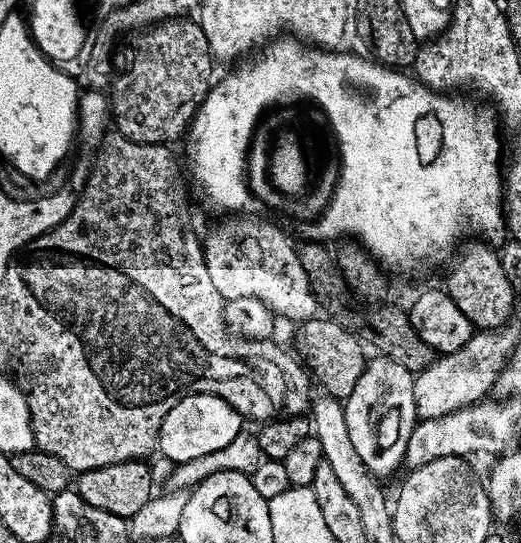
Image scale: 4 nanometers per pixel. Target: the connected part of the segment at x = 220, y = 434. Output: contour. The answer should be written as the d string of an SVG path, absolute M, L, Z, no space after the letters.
M186 394L174 404L161 425L159 435L160 453L165 453L173 464L207 456L217 449L225 448L243 430L241 414L227 400L214 394Z

